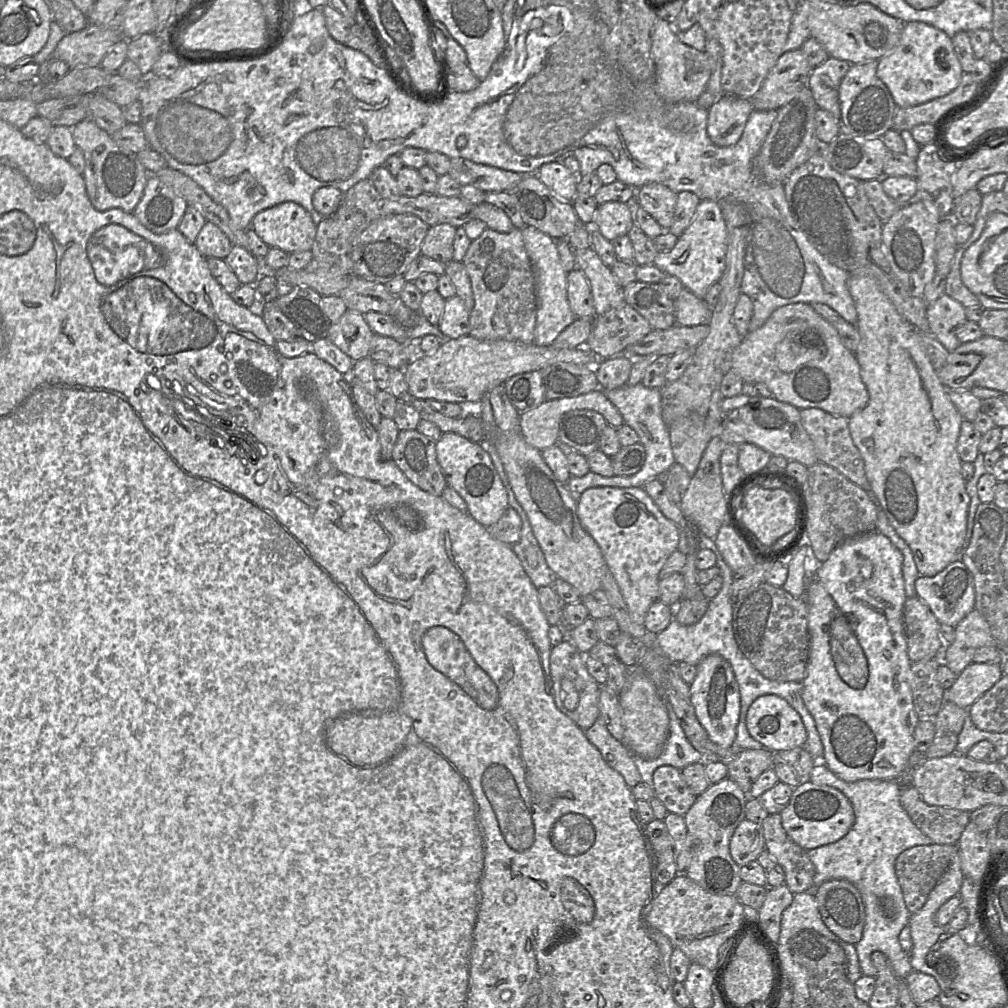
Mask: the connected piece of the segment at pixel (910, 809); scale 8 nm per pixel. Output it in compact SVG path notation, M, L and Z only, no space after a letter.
M912 785L902 786L900 802L917 828L936 844L957 844L970 821L970 812L927 804Z

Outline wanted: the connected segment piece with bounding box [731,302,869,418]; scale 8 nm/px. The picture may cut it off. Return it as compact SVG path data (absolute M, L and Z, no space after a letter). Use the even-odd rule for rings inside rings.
M799 302L779 307L761 327L743 335L740 345L732 353L731 369L746 383L766 384L772 397L798 409L819 408L835 416L849 418L869 401L869 393L862 381L855 354L842 343L835 327L809 303ZM784 339L797 343L801 343L801 340L813 341L817 345L824 345L826 355L788 373L783 372L776 363L775 350Z

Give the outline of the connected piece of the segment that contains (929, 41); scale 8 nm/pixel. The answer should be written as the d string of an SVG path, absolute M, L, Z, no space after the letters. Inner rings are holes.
M920 21L904 24L897 46L878 60L877 76L888 87L898 108L920 105L953 91L964 72L952 38L944 31Z

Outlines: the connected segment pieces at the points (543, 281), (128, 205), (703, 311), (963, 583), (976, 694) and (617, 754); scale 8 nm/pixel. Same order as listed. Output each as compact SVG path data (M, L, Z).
M525 226L521 234L535 276L537 317L534 343L538 346L549 346L577 318L567 299L567 272L561 264L555 239L533 226Z
M86 118L71 128L76 147L83 152L85 169L82 174L86 192L99 211L120 208L133 212L140 201L150 174L137 159L137 155L119 146L105 130L92 119Z
M685 287L673 303L677 325L695 326L708 323L712 309Z
M954 561L932 577L919 576L915 582L917 596L930 608L940 624L956 627L975 609L975 586L971 571L962 561Z
M973 661L958 675L953 685L944 691L944 701L950 701L961 708L969 709L1002 676L1002 664Z
M599 716L584 732L606 763L623 776L630 788L642 781L633 754L621 741L612 736L602 717Z

